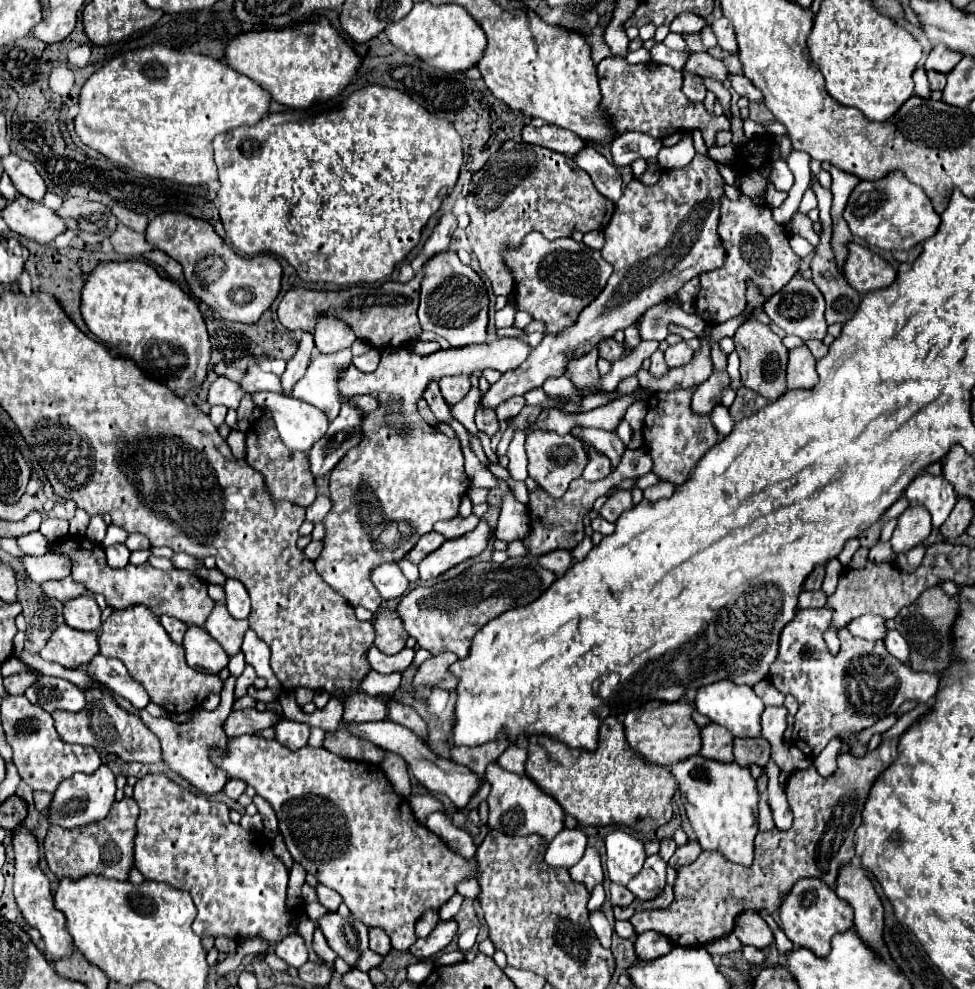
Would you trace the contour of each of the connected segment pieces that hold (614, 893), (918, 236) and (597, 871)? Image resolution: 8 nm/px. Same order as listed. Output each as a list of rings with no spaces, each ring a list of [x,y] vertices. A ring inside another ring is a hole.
[[[610,884],[610,902],[612,906],[620,906],[620,908],[626,908],[634,902],[634,894],[628,890],[628,888],[622,888],[618,884]]]
[[[894,172],[874,184],[860,182],[848,198],[844,220],[854,236],[880,250],[908,250],[934,236],[940,224],[940,216],[934,212],[922,188],[910,184],[900,172]]]
[[[586,848],[586,854],[582,856],[582,860],[570,868],[570,876],[572,876],[572,880],[584,882],[588,892],[592,892],[594,886],[602,884],[604,870],[602,870],[598,852],[594,848]]]

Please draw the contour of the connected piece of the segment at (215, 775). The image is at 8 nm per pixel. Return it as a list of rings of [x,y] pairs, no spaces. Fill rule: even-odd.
[[[228,676],[228,680],[224,682],[224,690],[220,694],[222,702],[216,710],[208,712],[208,710],[198,710],[198,716],[194,716],[192,722],[186,722],[186,724],[178,724],[170,718],[156,718],[151,716],[146,709],[136,709],[128,702],[128,700],[114,694],[112,696],[116,700],[118,706],[120,706],[126,712],[138,714],[142,722],[146,722],[146,726],[158,736],[160,740],[160,746],[162,746],[162,760],[166,762],[166,766],[176,772],[178,776],[182,776],[184,780],[188,780],[194,788],[198,788],[200,792],[204,794],[216,794],[224,788],[224,784],[228,782],[228,776],[226,772],[222,772],[220,768],[214,768],[214,764],[210,764],[208,756],[206,756],[206,744],[222,744],[222,748],[226,748],[226,734],[222,730],[222,724],[224,720],[228,718],[230,710],[232,710],[232,704],[234,704],[234,686],[236,686],[236,676]]]

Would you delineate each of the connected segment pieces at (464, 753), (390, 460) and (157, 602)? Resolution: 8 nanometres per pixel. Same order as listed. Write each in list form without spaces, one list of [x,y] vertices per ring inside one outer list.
[[[496,740],[494,744],[484,744],[482,748],[450,748],[452,760],[468,766],[472,772],[476,772],[478,778],[484,778],[486,766],[496,762],[496,758],[508,748],[506,740]]]
[[[498,338],[492,344],[470,344],[464,348],[448,348],[428,356],[412,354],[406,348],[384,348],[382,360],[374,372],[364,374],[352,364],[348,366],[348,370],[344,370],[342,382],[338,382],[342,398],[348,398],[352,394],[370,394],[378,400],[378,408],[370,414],[364,414],[362,418],[360,444],[350,448],[330,474],[328,488],[330,488],[332,508],[324,518],[326,536],[322,538],[322,552],[318,560],[314,560],[316,570],[318,574],[322,574],[324,582],[338,594],[342,594],[348,604],[352,604],[354,608],[364,606],[366,610],[374,612],[380,606],[382,598],[370,584],[370,568],[404,558],[406,552],[410,552],[410,548],[414,548],[414,544],[420,540],[420,536],[428,534],[438,520],[456,518],[460,502],[470,488],[470,480],[464,470],[464,454],[458,438],[448,438],[434,426],[426,424],[424,418],[418,414],[416,402],[424,396],[428,384],[444,376],[470,374],[470,372],[480,372],[484,368],[508,372],[518,368],[526,360],[526,356],[530,356],[530,352],[532,346],[520,338]]]
[[[64,536],[64,540],[58,540],[52,544],[52,552],[54,554],[62,554],[68,556],[72,560],[72,578],[86,586],[92,594],[102,594],[106,598],[106,604],[122,610],[134,604],[144,604],[146,608],[152,610],[154,616],[162,616],[168,614],[172,618],[178,618],[186,624],[196,624],[196,626],[204,626],[208,614],[214,608],[214,600],[208,596],[206,592],[206,584],[198,578],[198,576],[190,576],[188,570],[158,570],[152,564],[128,564],[120,570],[112,570],[106,562],[106,552],[100,544],[90,542],[84,536]]]

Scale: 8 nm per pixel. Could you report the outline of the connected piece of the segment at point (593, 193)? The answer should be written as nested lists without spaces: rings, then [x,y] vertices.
[[[504,142],[502,148],[490,156],[486,166],[472,176],[472,182],[476,188],[468,196],[470,224],[466,236],[494,292],[502,296],[514,290],[512,270],[504,264],[506,248],[520,246],[524,236],[534,230],[542,232],[548,240],[572,236],[576,230],[584,234],[602,230],[614,212],[614,204],[594,188],[584,170],[574,168],[566,156],[558,152],[524,142]]]

